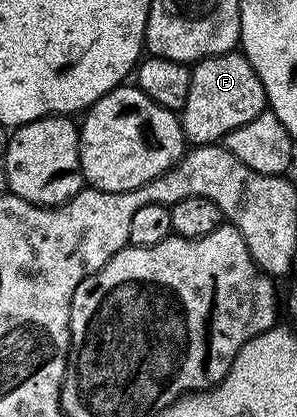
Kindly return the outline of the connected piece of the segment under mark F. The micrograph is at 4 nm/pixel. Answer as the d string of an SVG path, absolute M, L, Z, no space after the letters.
M233 50L221 56L198 60L191 69L190 95L186 97L183 112L179 113L184 138L189 145L223 141L230 130L238 130L238 126L254 122L254 118L266 110L264 87L243 51Z

